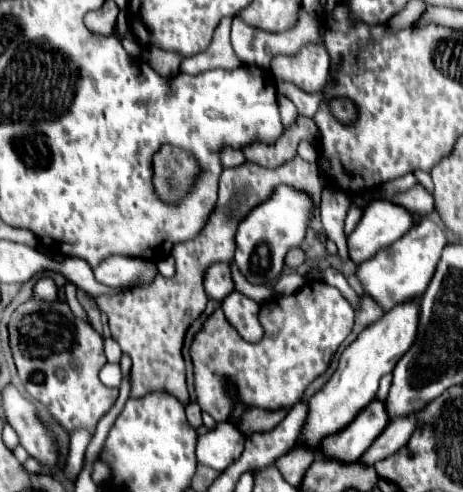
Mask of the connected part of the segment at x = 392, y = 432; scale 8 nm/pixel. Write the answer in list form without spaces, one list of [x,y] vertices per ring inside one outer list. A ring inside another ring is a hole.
[[[407,415],[407,419],[395,419],[395,423],[389,423],[381,435],[371,443],[371,447],[361,455],[359,463],[361,465],[373,465],[375,461],[393,455],[395,451],[399,451],[399,447],[403,447],[403,443],[407,443],[407,439],[411,437],[411,431],[415,429],[415,415]]]

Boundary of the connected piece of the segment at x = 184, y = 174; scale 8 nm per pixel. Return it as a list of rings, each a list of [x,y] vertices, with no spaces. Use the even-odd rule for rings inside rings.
[[[161,147],[161,151],[154,155],[153,169],[153,184],[159,198],[177,204],[195,179],[197,163],[181,149]]]

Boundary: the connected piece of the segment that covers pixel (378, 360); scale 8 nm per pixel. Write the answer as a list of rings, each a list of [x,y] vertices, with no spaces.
[[[419,299],[399,303],[387,311],[379,321],[365,327],[359,337],[341,353],[339,367],[333,377],[309,399],[307,425],[301,431],[299,441],[317,449],[321,439],[333,431],[341,431],[367,403],[371,403],[379,389],[379,379],[393,371],[395,363],[409,351],[417,337],[419,327]]]

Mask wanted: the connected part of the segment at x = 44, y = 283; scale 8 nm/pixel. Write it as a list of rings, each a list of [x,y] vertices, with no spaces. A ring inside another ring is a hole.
[[[43,275],[37,280],[33,288],[33,297],[35,300],[47,302],[57,301],[57,287],[50,276]]]

